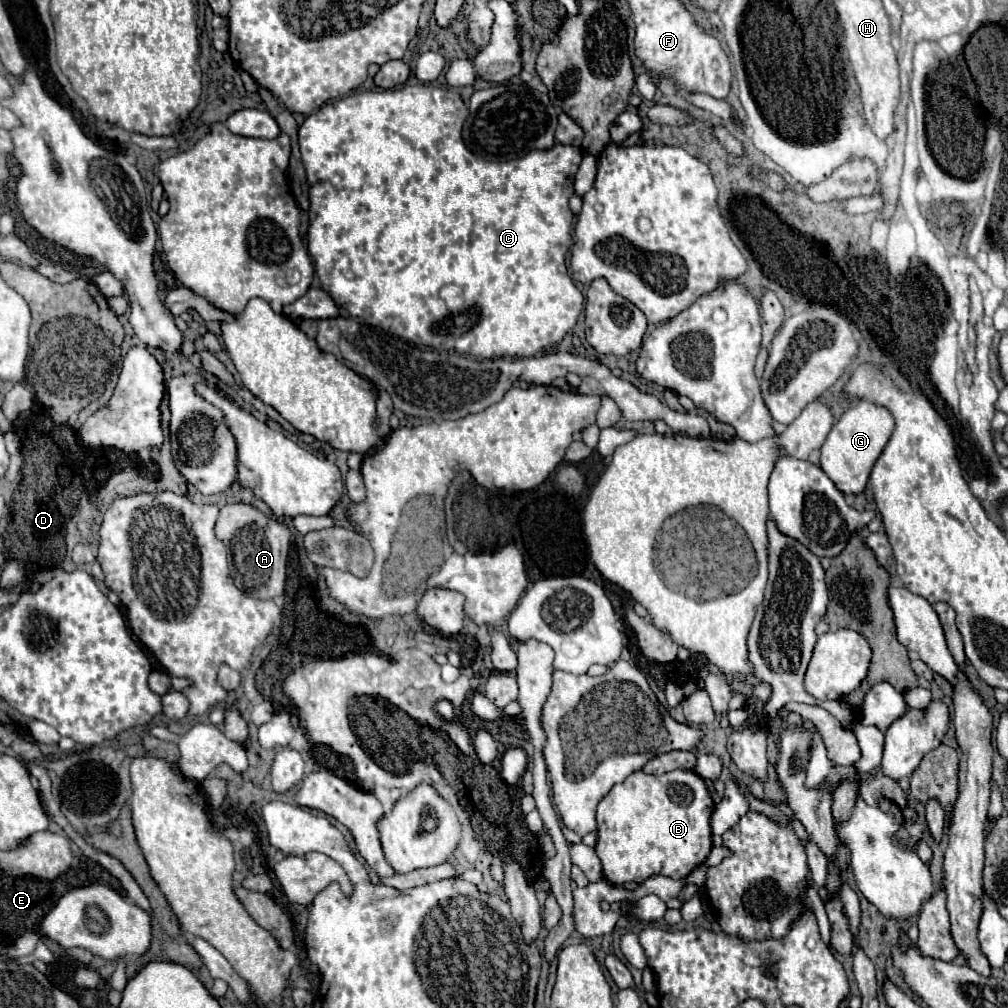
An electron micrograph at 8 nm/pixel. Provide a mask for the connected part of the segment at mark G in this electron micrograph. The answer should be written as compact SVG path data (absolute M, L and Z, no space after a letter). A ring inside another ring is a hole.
M866 401L856 403L832 425L832 431L820 449L820 469L832 479L838 491L860 495L868 485L870 471L882 453L882 447L886 447L890 439L890 431L894 431L894 417L890 411Z

